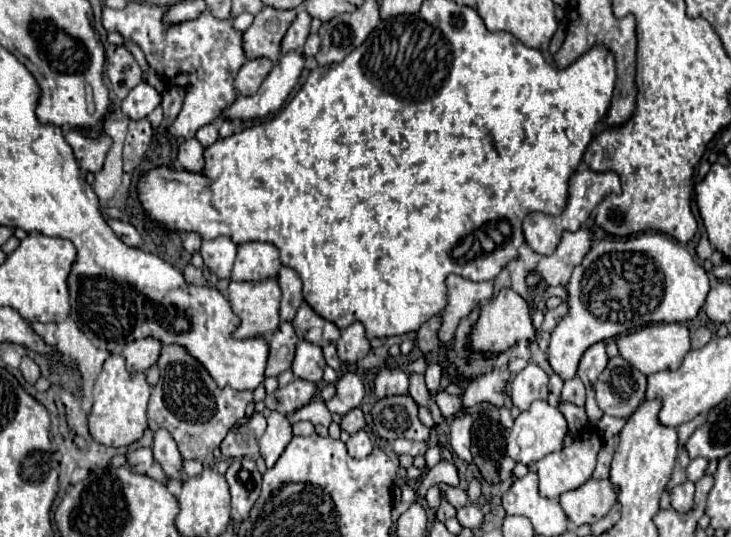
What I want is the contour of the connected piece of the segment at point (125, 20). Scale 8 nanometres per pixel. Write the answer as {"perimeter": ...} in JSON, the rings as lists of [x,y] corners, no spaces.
{"perimeter":[[[129,1],[125,9],[103,9],[103,27],[107,31],[119,31],[125,39],[137,43],[147,63],[161,75],[169,85],[185,87],[187,95],[183,109],[169,127],[169,135],[193,139],[197,129],[215,123],[221,115],[235,103],[237,91],[233,79],[241,65],[245,63],[241,33],[231,27],[231,19],[215,19],[209,11],[203,11],[197,19],[185,21],[179,25],[165,27],[161,23],[165,9],[141,1]]]}

